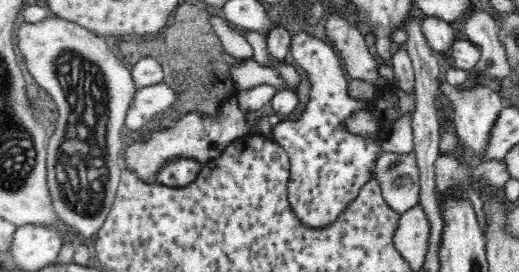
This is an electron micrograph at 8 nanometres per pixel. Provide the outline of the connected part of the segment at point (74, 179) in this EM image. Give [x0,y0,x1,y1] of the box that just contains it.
[16,16,140,239]

